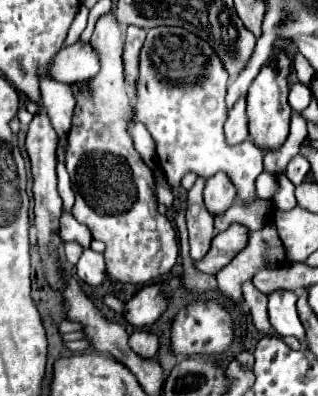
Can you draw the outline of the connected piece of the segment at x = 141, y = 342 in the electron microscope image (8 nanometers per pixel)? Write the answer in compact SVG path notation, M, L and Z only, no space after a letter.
M135 330L131 334L131 348L135 348L135 352L139 352L139 356L153 358L159 350L159 336L149 330Z

